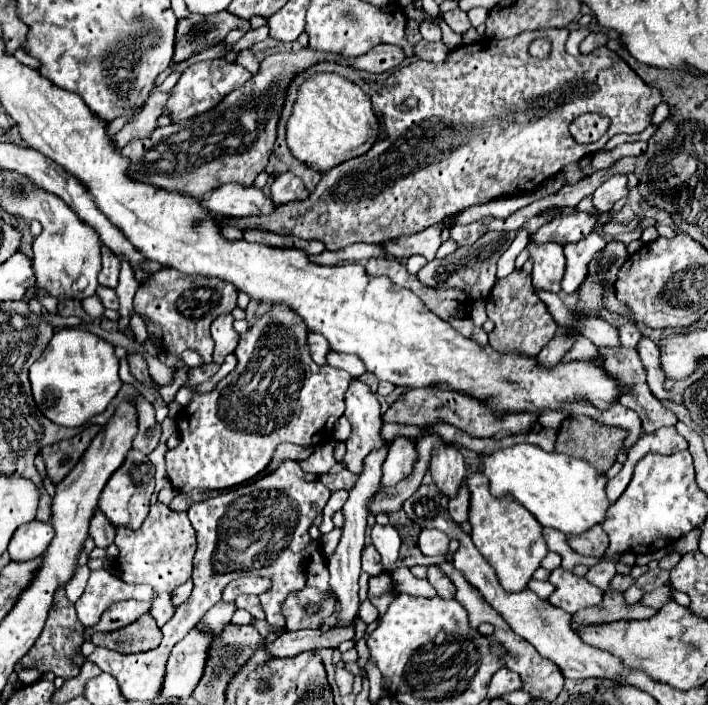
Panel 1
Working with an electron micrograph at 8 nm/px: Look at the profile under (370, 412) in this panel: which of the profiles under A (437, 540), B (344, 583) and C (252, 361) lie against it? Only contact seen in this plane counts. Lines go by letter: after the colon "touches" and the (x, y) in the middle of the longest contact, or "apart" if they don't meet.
A: apart
B: touches (366, 457)
C: touches (345, 394)

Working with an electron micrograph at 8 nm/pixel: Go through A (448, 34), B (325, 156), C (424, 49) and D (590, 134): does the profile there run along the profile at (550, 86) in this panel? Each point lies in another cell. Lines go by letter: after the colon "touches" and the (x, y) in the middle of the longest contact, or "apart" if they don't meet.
A: touches (456, 47)
B: touches (369, 147)
C: touches (434, 62)
D: touches (592, 141)

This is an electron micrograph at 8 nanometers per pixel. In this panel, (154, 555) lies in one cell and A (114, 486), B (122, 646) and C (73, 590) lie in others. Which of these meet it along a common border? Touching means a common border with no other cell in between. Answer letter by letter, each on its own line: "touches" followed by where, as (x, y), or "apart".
A: touches (141, 524)
B: touches (154, 620)
C: apart

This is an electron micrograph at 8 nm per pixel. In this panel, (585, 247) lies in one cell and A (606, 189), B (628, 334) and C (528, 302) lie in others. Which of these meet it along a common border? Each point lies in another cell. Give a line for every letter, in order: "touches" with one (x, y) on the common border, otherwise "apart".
A: apart
B: apart
C: apart

